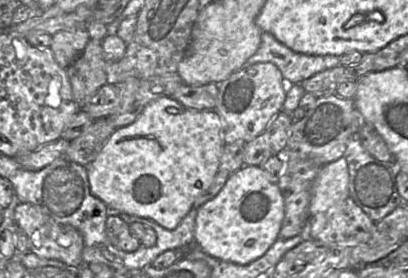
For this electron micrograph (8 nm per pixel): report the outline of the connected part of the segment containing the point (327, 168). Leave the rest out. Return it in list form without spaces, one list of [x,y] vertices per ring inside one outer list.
[[[341,157],[333,162],[330,162],[320,167],[318,175],[311,187],[308,222],[305,224],[300,233],[304,241],[315,240],[311,238],[310,221],[312,218],[316,217],[318,214],[326,213],[328,209],[337,204],[341,204],[349,197],[348,185],[349,185],[349,173],[345,157]]]

